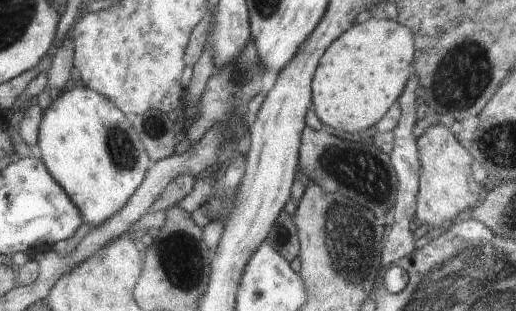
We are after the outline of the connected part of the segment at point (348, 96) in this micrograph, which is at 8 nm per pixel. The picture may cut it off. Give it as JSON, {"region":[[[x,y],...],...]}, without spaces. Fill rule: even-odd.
{"region":[[[366,17],[350,26],[336,38],[320,58],[311,83],[312,108],[327,126],[337,132],[371,131],[374,124],[387,114],[387,110],[398,101],[405,85],[414,74],[415,46],[412,31],[391,19]]]}

